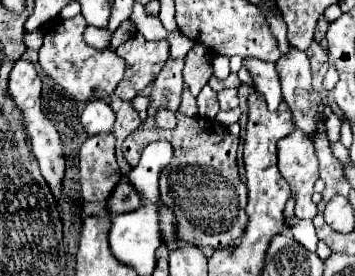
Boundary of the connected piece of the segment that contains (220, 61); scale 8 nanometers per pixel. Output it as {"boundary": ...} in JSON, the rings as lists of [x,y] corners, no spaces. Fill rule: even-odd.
{"boundary":[[[213,55],[213,67],[215,67],[215,77],[225,79],[229,75],[229,57]]]}

